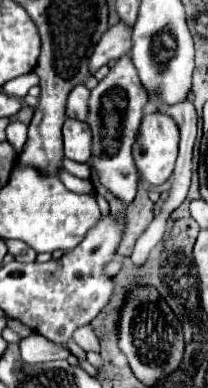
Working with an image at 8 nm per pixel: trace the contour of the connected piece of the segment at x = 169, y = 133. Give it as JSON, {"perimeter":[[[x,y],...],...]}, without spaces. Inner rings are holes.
{"perimeter":[[[146,115],[140,137],[134,143],[134,159],[140,179],[146,185],[162,185],[174,171],[178,155],[178,127],[172,117]]]}

